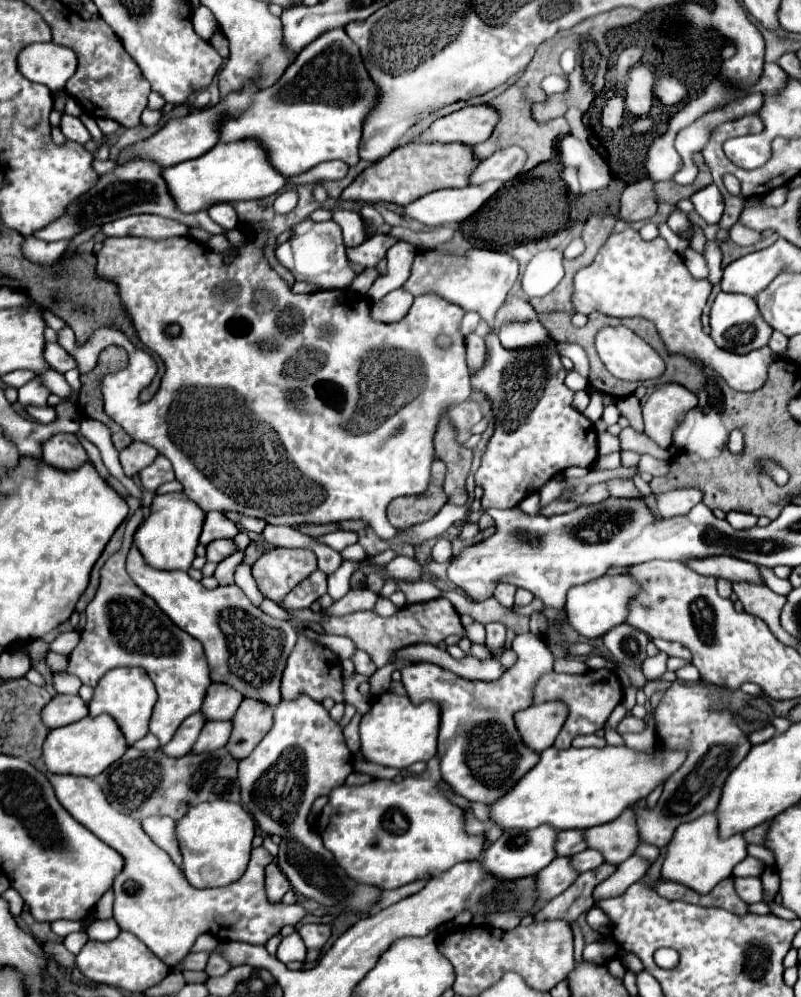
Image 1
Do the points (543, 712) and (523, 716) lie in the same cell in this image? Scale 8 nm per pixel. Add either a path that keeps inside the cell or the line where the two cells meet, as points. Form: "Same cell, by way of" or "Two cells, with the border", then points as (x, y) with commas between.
Same cell, by way of (533, 713)

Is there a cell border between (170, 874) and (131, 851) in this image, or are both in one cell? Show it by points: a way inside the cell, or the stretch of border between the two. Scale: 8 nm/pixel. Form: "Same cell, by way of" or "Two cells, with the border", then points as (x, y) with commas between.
Same cell, by way of (151, 861)

